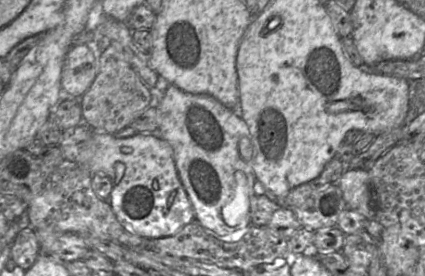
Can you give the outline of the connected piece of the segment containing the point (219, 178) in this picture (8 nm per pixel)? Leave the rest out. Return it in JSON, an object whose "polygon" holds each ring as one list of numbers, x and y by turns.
{"polygon":[[169,84,158,106,158,135,172,148,177,170,195,219,226,241,226,235,249,228,255,211,254,150,246,122,214,97,186,93]]}

